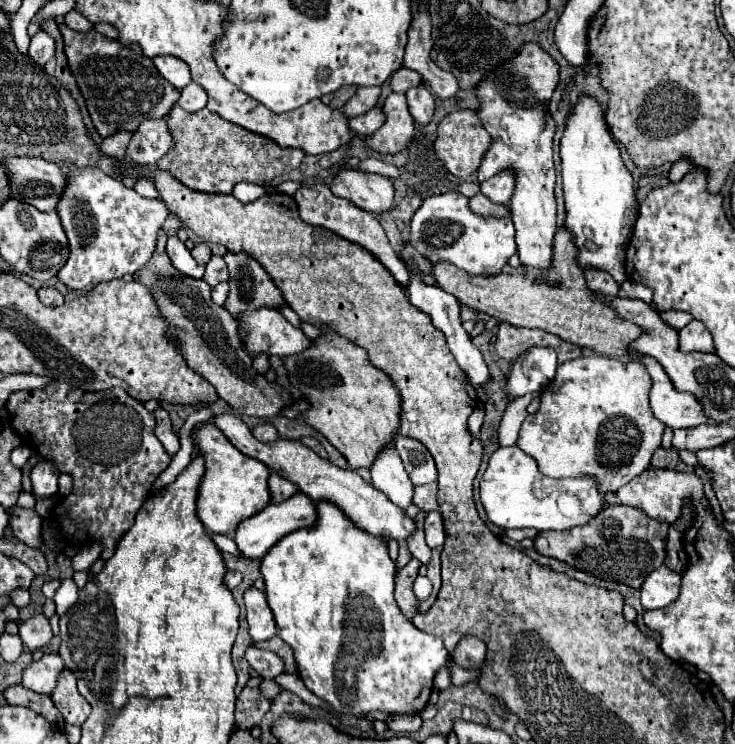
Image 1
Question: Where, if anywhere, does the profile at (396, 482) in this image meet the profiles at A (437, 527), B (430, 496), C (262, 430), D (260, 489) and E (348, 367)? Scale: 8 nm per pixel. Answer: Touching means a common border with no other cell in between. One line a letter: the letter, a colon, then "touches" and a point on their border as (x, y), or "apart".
A: apart
B: touches (413, 494)
C: apart
D: apart
E: touches (380, 453)

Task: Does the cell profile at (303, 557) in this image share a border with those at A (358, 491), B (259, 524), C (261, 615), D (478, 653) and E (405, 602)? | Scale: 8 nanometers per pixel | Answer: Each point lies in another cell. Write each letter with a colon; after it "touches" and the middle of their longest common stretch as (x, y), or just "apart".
A: touches (350, 521)
B: touches (294, 530)
C: touches (271, 612)
D: touches (463, 667)
E: touches (395, 599)

